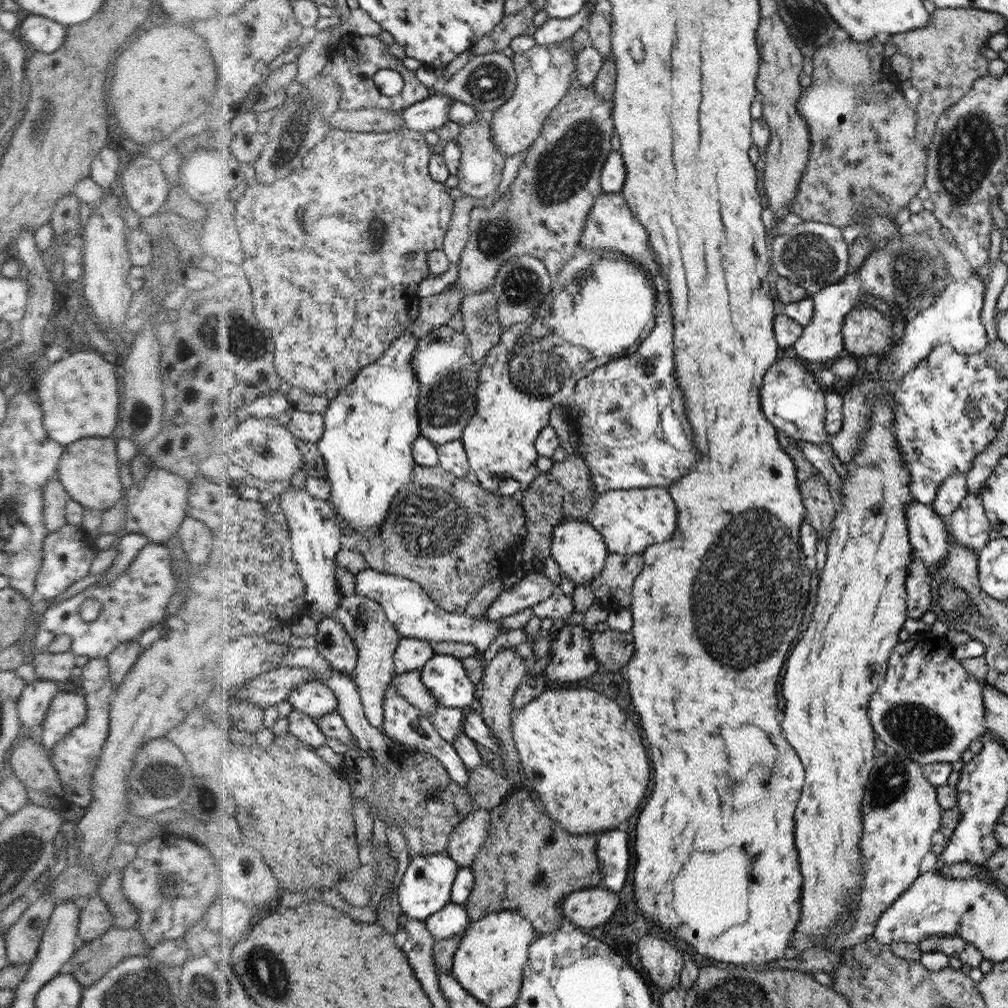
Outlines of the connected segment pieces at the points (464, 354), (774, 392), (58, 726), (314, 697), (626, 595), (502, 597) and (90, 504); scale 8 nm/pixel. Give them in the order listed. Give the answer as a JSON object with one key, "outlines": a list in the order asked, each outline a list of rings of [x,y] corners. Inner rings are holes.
{"outlines":[[[[447,325],[421,339],[413,362],[422,381],[422,434],[438,445],[463,439],[466,425],[476,414],[482,363],[470,358],[470,348],[466,336]]],[[[784,357],[770,366],[766,372],[761,390],[763,414],[777,430],[792,439],[812,442],[822,448],[831,438],[826,432],[825,393],[827,389],[814,382],[814,376],[807,372],[804,361],[800,358]]],[[[64,689],[54,695],[48,712],[41,724],[43,728],[43,746],[50,750],[74,727],[84,722],[87,717],[87,704],[84,694],[72,693]]],[[[322,680],[300,684],[292,691],[288,702],[292,704],[293,710],[302,711],[317,719],[340,711],[340,699],[336,691]]],[[[610,553],[600,576],[592,578],[590,587],[595,600],[611,614],[632,605],[633,586],[645,566],[641,553]]],[[[539,571],[524,574],[518,583],[504,589],[486,612],[479,617],[486,618],[490,622],[499,622],[519,610],[533,607],[554,592],[559,592],[559,587],[554,586],[554,582]]],[[[116,435],[82,438],[68,446],[58,464],[57,477],[72,499],[85,508],[99,508],[103,511],[112,508],[122,497],[122,483],[118,475]]]]}

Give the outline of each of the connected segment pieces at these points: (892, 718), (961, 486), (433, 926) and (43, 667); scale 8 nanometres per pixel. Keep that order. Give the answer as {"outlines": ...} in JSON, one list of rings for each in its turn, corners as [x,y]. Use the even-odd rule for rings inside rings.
{"outlines":[[[[929,631],[913,634],[894,646],[889,657],[888,673],[870,702],[870,718],[878,738],[886,745],[884,754],[898,754],[898,758],[914,760],[920,765],[953,763],[962,759],[970,744],[986,731],[985,696],[981,682],[951,654],[948,636],[937,637]]],[[[954,472],[950,477],[942,482],[938,490],[937,497],[932,501],[938,515],[946,516],[952,514],[961,506],[968,493],[968,480],[965,474]]],[[[452,902],[444,910],[433,914],[427,925],[437,941],[447,941],[458,934],[465,934],[471,921],[465,905]]],[[[42,650],[34,653],[33,666],[40,679],[63,683],[72,674],[76,666],[76,655],[71,651],[52,653]]]]}

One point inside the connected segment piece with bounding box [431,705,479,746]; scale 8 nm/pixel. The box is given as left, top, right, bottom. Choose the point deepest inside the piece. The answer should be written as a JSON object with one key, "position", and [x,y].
{"position":[449,721]}

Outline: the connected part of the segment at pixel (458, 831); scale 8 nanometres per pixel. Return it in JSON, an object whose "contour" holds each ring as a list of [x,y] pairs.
{"contour":[[[476,808],[460,826],[453,831],[447,853],[461,867],[470,867],[477,858],[490,828],[491,814]]]}

